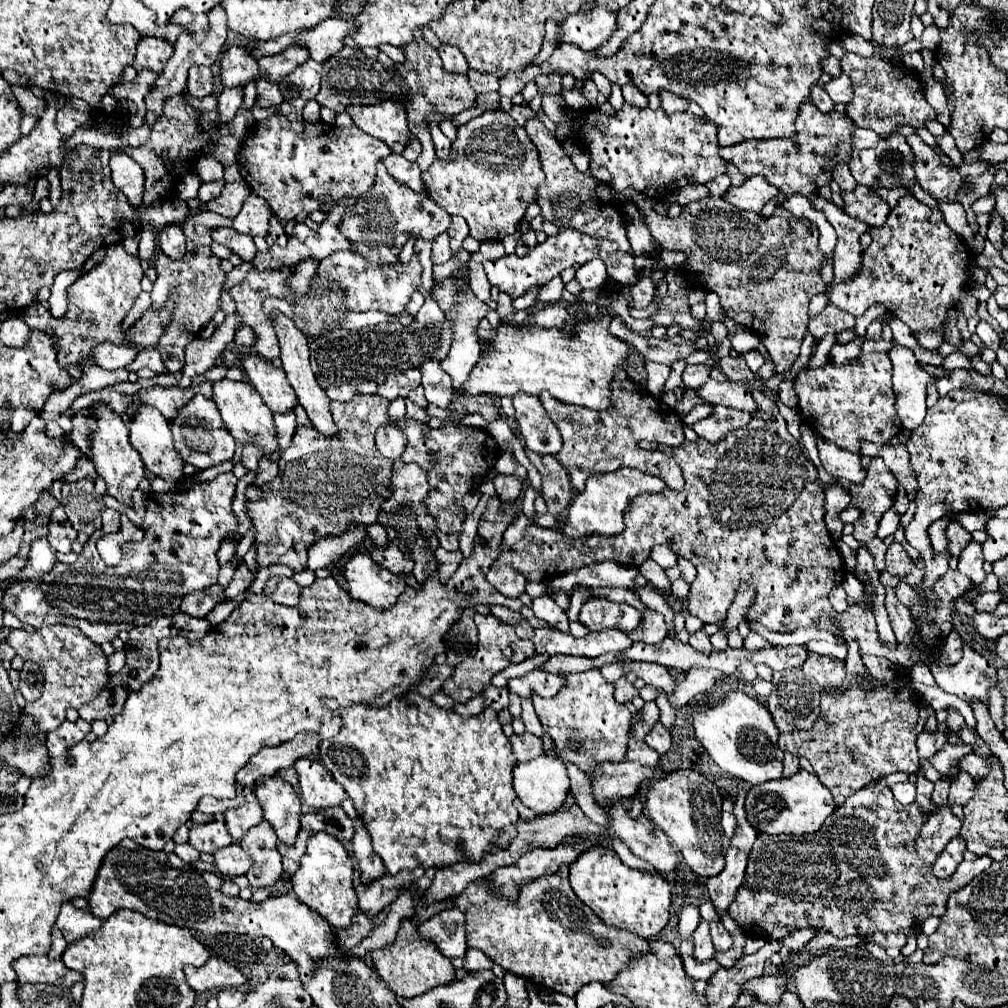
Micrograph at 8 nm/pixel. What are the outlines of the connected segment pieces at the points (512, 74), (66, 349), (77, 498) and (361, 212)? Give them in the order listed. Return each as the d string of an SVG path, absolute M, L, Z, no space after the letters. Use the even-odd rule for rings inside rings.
M525 67L523 71L509 71L499 81L499 95L512 98L515 93L521 93L521 89L525 87L525 83L531 81L531 79L535 79L533 75L529 75L529 69L531 67Z
M111 245L107 247L107 255L101 263L97 263L89 273L81 275L71 287L67 287L69 309L61 319L51 317L51 313L41 303L31 303L29 307L25 307L25 311L19 311L19 317L29 327L53 331L59 345L57 361L61 363L61 367L67 367L69 363L93 365L93 361L89 359L89 351L99 343L109 341L115 345L127 345L127 333L121 329L121 323L131 311L137 295L141 293L141 279L143 267L139 263L139 257L129 255L121 245Z
M79 479L63 485L61 505L75 531L93 535L101 529L101 513L105 511L103 497L95 491L91 479Z
M379 163L373 187L367 191L365 199L359 197L357 203L345 211L339 223L339 231L345 231L345 237L351 241L351 249L367 261L377 265L391 265L397 261L409 237L421 235L425 241L431 241L439 233L447 231L449 225L451 217L443 207L397 183Z

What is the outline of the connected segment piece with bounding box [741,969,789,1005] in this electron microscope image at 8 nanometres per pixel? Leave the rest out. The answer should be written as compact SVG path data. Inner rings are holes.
M779 969L777 975L763 975L757 979L749 979L743 987L741 993L749 993L753 995L759 1003L767 1003L767 1005L777 1005L781 1001L781 995L785 993L785 985L787 985L787 977L789 973Z

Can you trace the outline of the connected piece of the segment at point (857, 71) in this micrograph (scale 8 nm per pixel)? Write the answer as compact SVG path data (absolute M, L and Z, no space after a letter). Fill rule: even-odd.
M847 53L841 59L841 71L849 75L853 85L853 99L847 103L847 115L857 127L869 127L877 135L893 133L897 127L911 125L913 129L925 127L927 119L935 119L933 107L925 101L923 93L913 95L913 73L905 67L885 63L881 59L865 59L855 53Z

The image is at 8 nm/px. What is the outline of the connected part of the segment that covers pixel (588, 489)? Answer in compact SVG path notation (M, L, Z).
M619 469L613 473L591 475L585 483L585 489L577 493L575 499L571 501L567 511L567 523L561 527L561 533L571 539L581 535L593 535L593 533L617 535L625 529L623 513L625 513L625 507L631 503L631 499L643 491L663 491L663 489L665 489L665 483L661 483L661 479L633 469Z

